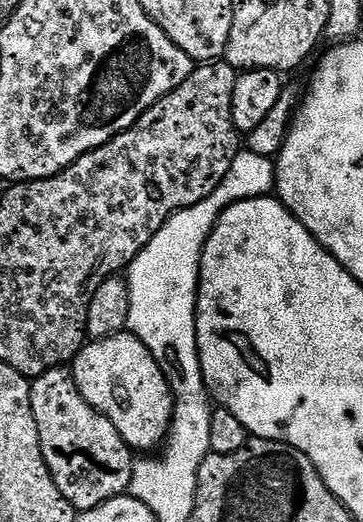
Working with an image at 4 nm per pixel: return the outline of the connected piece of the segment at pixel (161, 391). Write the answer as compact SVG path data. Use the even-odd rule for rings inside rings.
M127 331L99 341L91 340L75 355L72 362L72 376L78 384L80 395L84 395L84 399L93 409L103 413L114 424L116 431L120 431L120 435L129 443L131 449L157 450L165 442L170 424L174 420L174 392L170 389L160 363L156 363L152 351L144 347L139 337Z

